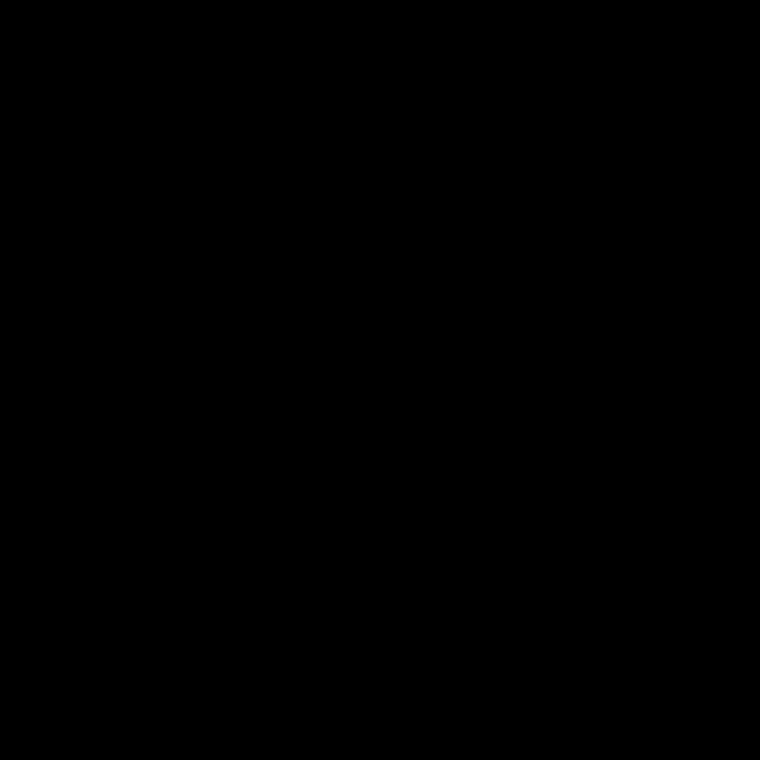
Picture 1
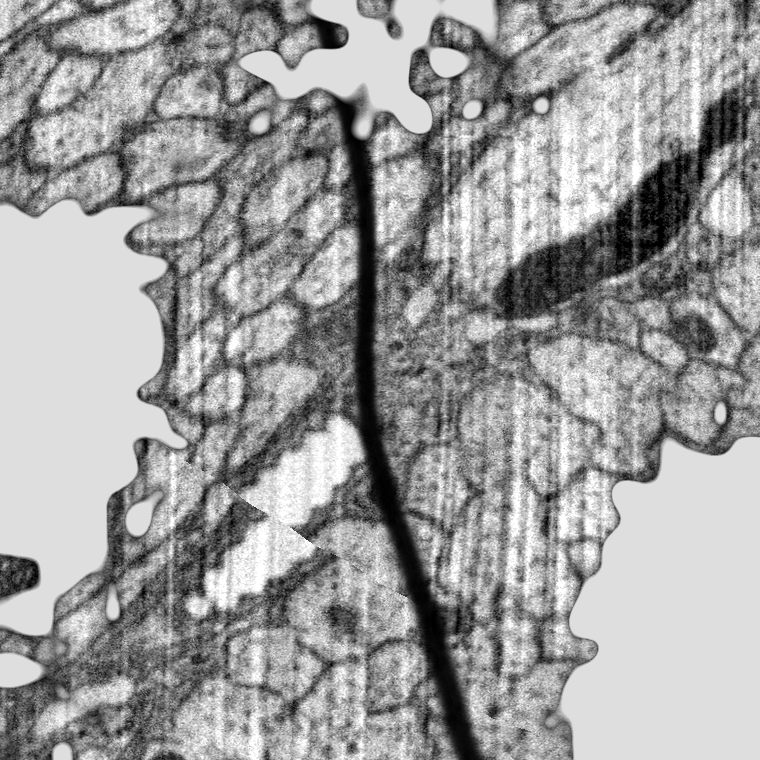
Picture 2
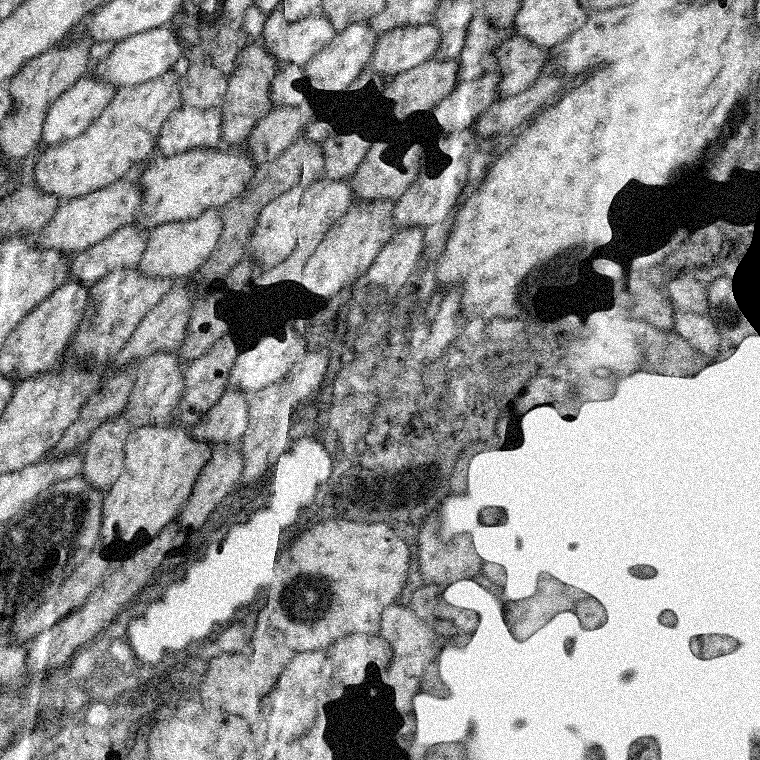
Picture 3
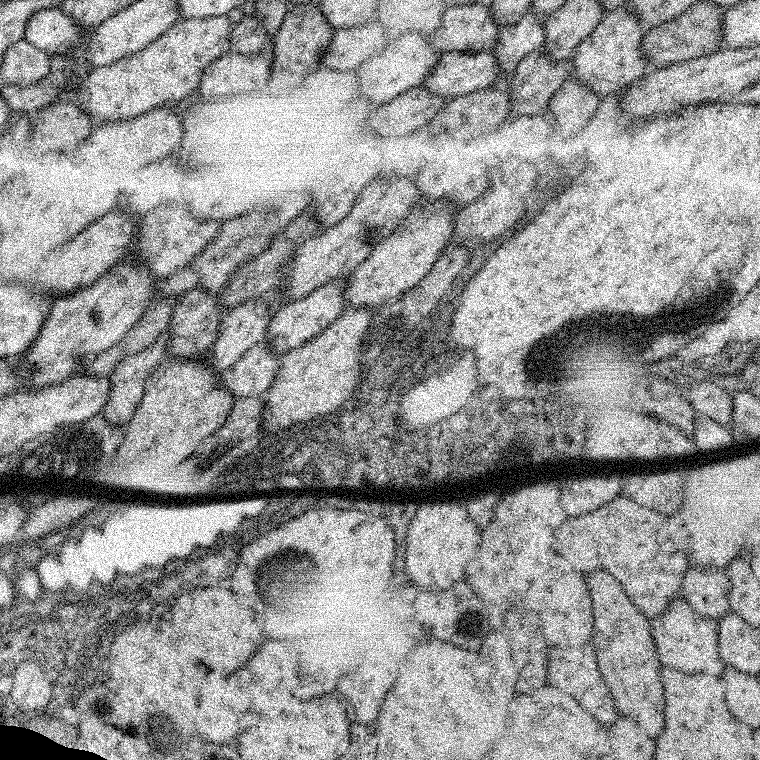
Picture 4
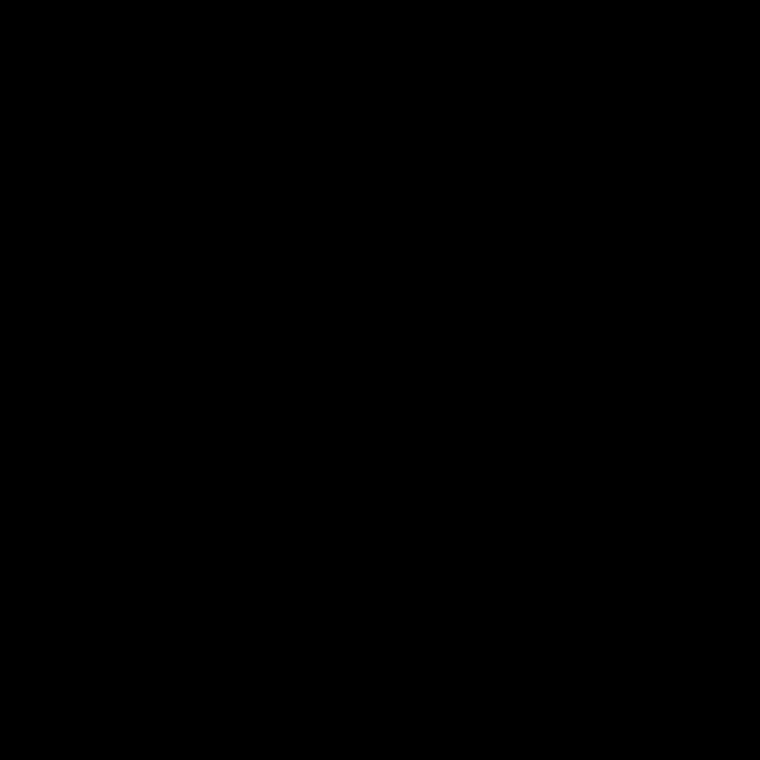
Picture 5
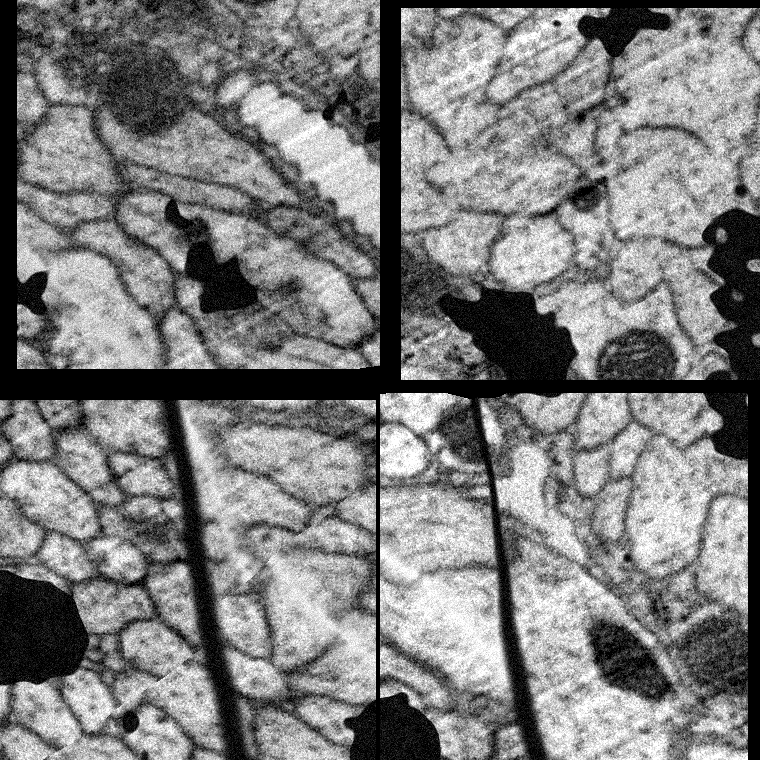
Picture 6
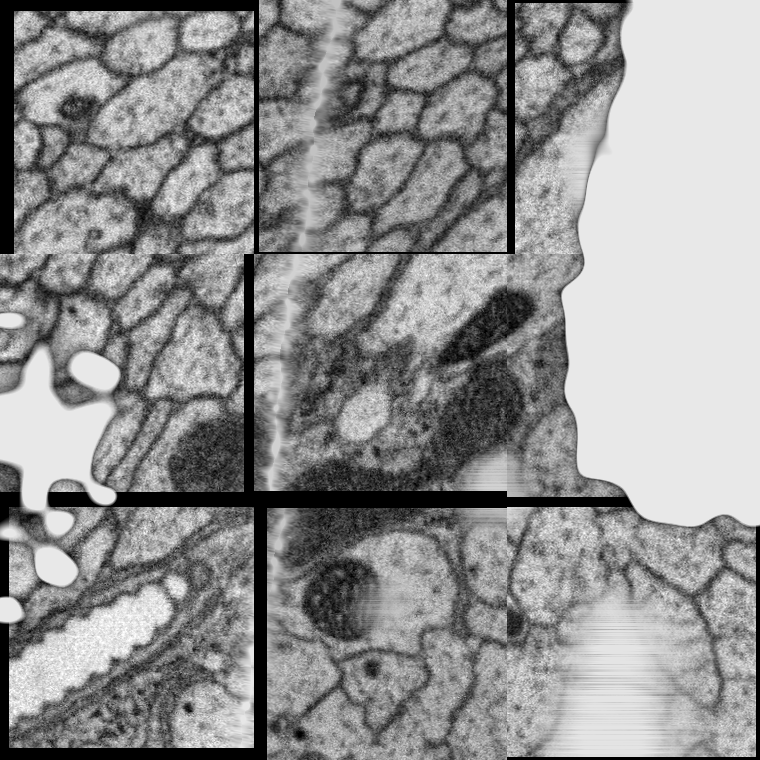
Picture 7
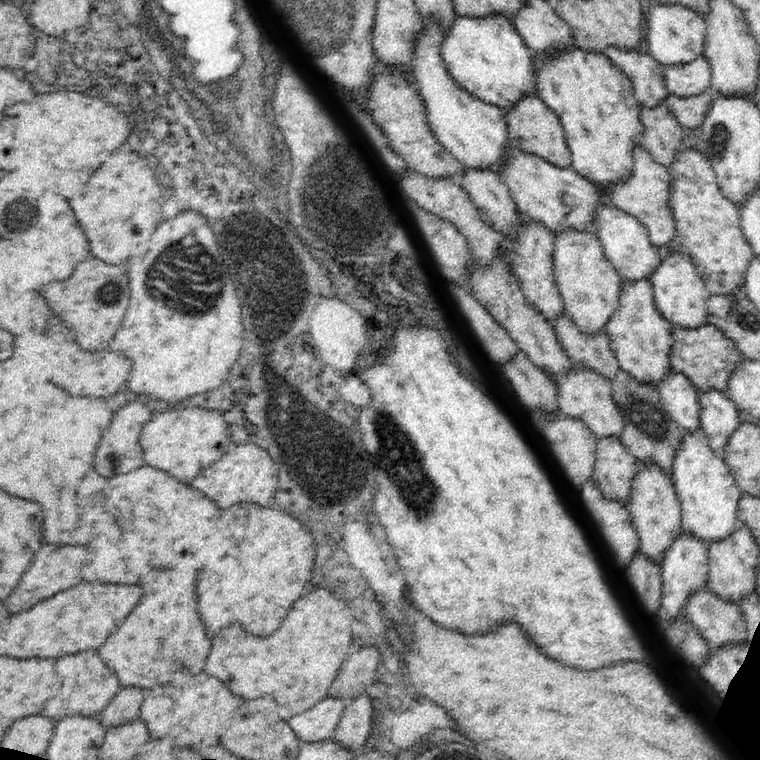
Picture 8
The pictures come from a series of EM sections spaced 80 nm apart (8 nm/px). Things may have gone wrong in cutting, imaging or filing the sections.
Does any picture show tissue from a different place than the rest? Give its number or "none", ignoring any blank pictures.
none

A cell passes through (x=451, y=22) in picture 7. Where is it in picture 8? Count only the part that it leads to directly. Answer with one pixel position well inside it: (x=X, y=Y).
(x=684, y=571)

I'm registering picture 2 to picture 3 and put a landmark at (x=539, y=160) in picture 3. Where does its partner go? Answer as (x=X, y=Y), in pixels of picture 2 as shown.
(x=511, y=167)

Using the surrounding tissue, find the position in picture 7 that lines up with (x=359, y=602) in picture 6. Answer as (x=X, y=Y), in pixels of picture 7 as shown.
(x=165, y=309)

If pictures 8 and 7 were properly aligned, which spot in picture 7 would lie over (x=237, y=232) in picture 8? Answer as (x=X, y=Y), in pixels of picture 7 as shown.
(x=292, y=560)

